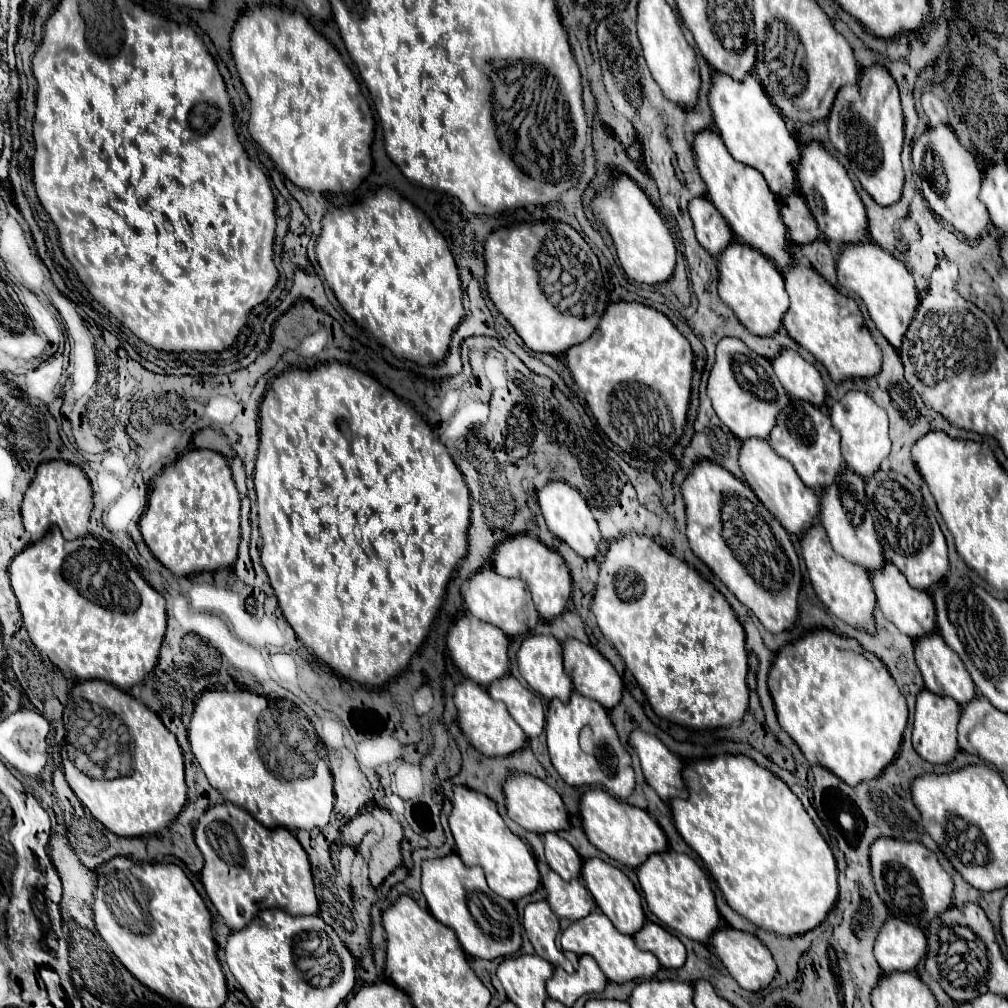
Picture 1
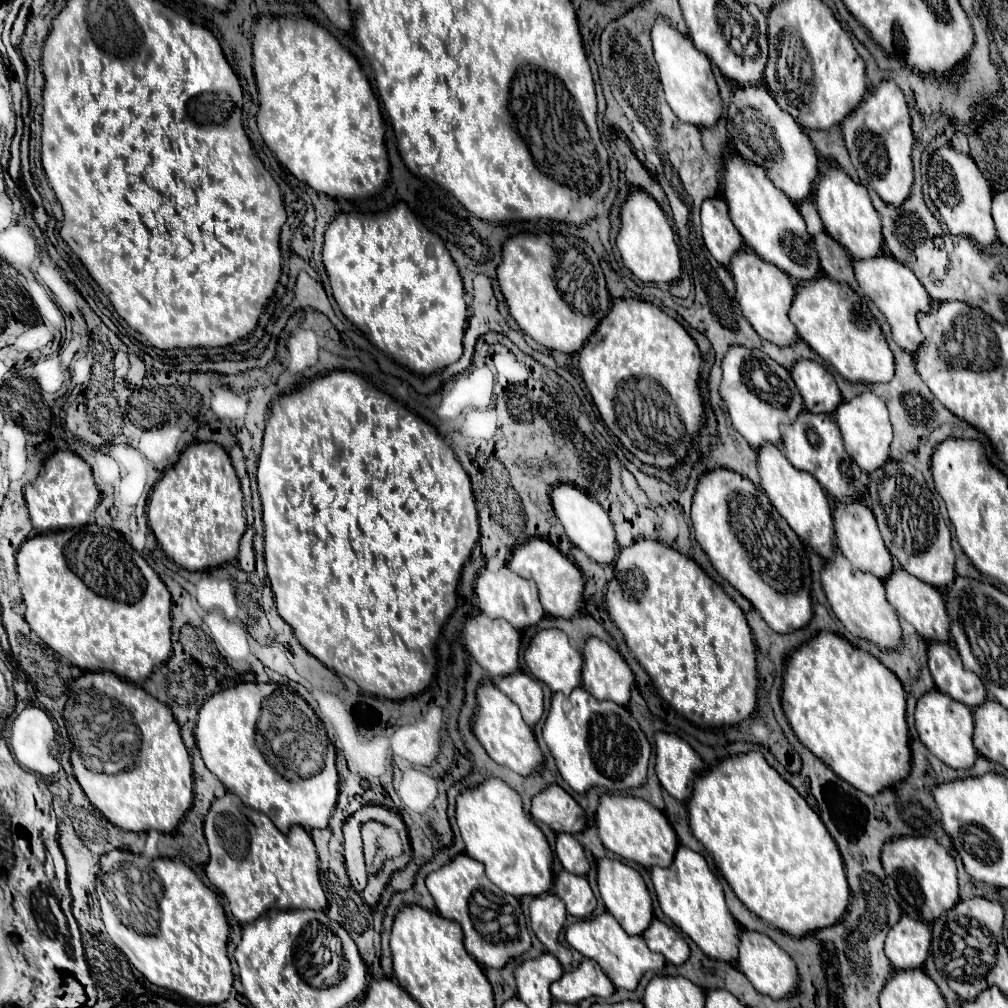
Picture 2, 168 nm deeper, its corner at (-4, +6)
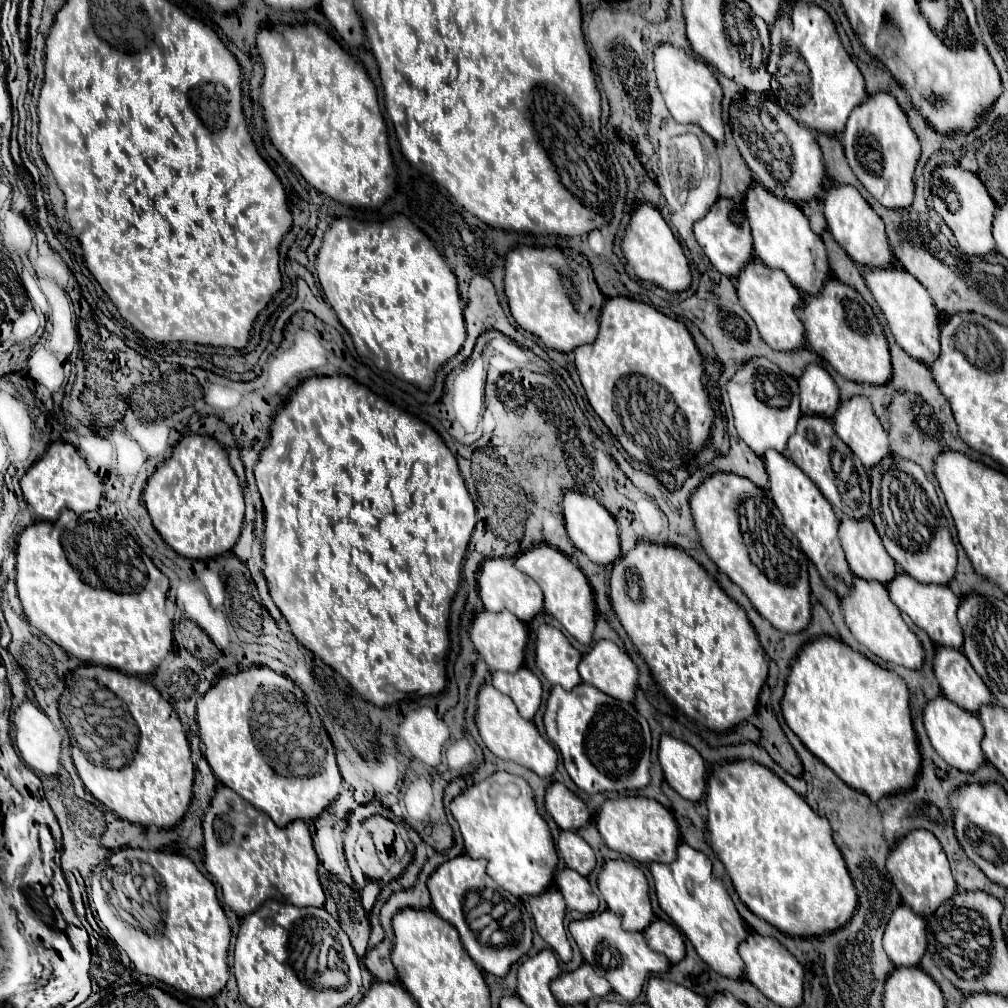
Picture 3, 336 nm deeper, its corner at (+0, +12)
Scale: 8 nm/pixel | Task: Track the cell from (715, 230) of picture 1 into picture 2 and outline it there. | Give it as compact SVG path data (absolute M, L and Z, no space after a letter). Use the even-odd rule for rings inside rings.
M708 198L702 204L702 236L708 252L722 264L728 266L728 260L732 258L732 252L736 248L742 248L742 236L734 228L728 206L722 198Z

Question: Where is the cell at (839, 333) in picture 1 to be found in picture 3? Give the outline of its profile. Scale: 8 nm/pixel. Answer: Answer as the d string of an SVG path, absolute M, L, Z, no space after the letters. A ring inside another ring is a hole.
M830 278L818 296L810 296L804 300L798 316L804 322L810 348L828 364L832 364L838 374L860 384L884 386L890 382L892 362L886 336L870 306L862 300L862 296L858 296L856 290L844 286L836 278Z

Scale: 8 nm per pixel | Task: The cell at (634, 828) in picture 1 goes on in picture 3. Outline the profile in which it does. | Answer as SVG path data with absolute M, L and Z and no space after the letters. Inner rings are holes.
M642 796L606 800L596 816L596 826L608 848L620 854L628 854L632 860L646 862L646 864L652 864L652 862L670 864L676 860L676 848L680 844L680 830L672 812L666 810L656 800L642 798Z

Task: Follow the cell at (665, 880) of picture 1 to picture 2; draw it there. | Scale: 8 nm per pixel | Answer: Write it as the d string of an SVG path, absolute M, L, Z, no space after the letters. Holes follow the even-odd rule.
M680 846L672 866L660 868L654 866L650 870L650 878L660 902L662 912L682 930L686 932L698 948L716 960L724 962L734 962L738 956L738 936L740 936L740 926L728 912L724 892L712 870L708 868L706 860L702 854Z

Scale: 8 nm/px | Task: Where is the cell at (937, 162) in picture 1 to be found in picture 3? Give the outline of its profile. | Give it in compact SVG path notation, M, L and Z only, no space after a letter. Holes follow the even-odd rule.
M940 166L932 176L932 202L934 202L934 210L952 230L958 248L964 254L986 256L994 252L992 222L996 216L996 202L992 202L984 184L976 174L966 172L960 166Z

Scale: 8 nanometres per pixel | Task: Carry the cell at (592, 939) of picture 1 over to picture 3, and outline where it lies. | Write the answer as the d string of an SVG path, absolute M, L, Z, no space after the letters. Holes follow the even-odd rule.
M610 910L570 922L570 934L576 940L584 960L600 976L604 976L612 984L612 990L618 992L626 1002L632 1002L638 998L638 994L644 986L644 980L650 974L666 974L670 968L668 958L664 958L664 954L654 952L646 944L644 936L640 932L624 932L620 928L620 916Z

